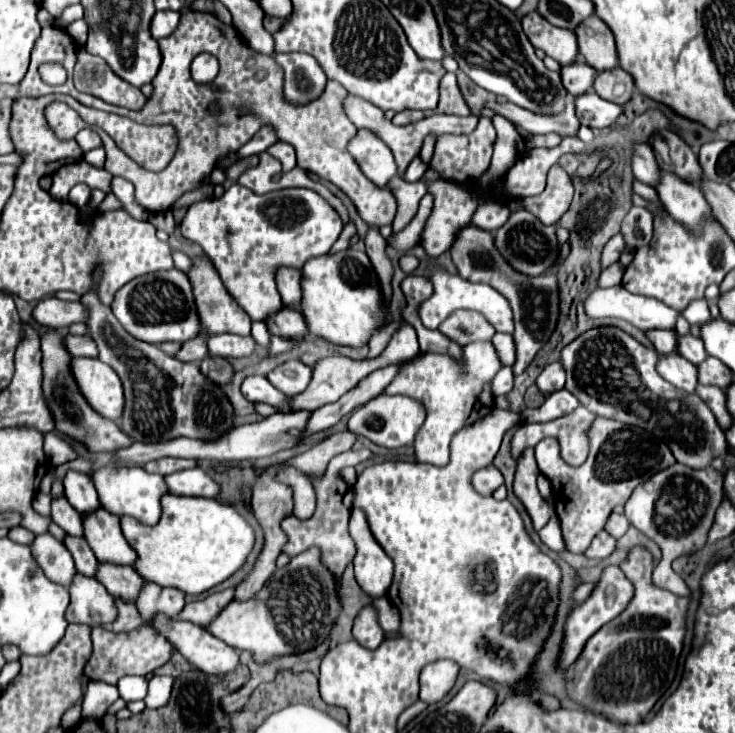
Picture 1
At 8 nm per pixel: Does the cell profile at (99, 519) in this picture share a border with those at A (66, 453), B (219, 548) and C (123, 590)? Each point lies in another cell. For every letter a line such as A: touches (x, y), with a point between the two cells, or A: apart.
A: apart
B: touches (127, 541)
C: touches (114, 563)

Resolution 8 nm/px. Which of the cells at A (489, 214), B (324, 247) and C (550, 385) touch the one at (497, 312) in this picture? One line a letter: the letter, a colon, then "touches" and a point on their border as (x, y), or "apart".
A: apart
B: apart
C: apart

